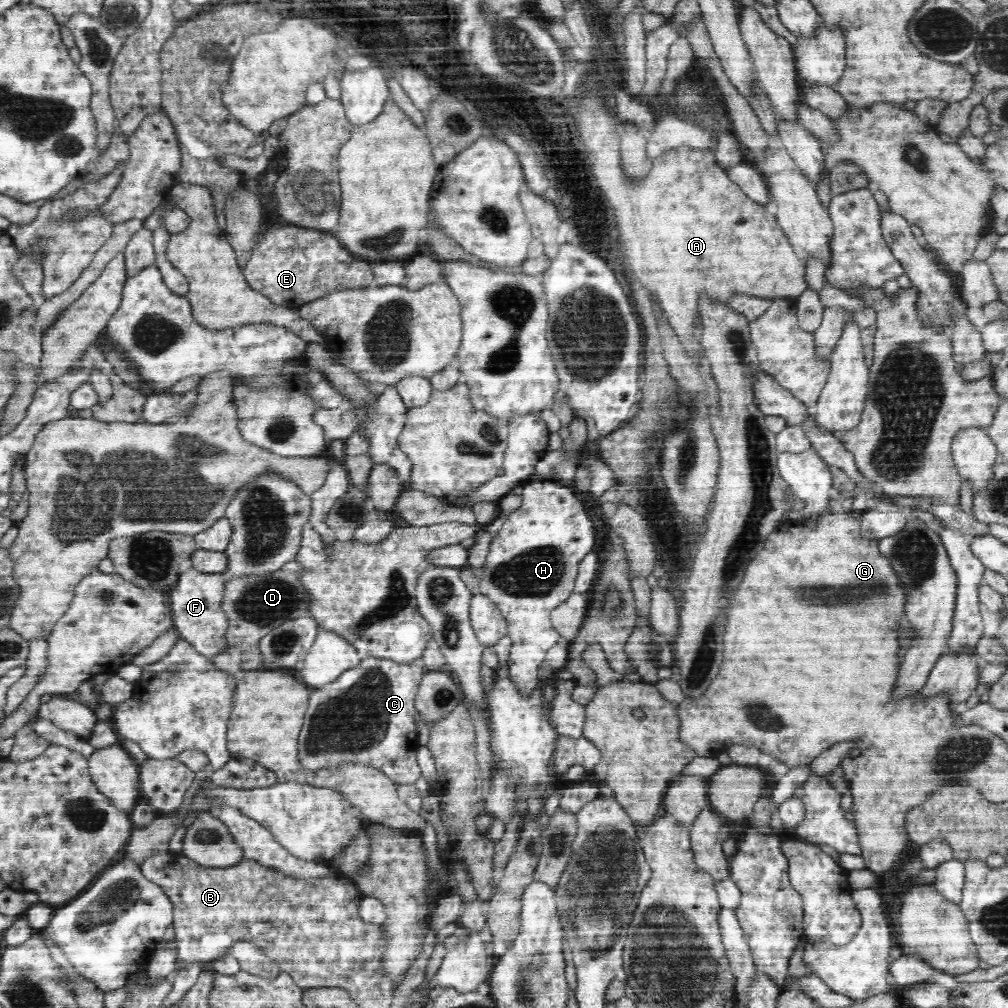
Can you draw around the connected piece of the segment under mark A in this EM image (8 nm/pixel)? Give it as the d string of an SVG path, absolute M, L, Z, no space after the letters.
M588 94L588 96L582 96L582 104L580 104L580 114L578 114L578 120L575 122L580 134L580 139L584 140L584 146L588 148L586 152L590 164L592 165L592 172L602 189L602 192L606 195L606 198L610 200L612 210L615 218L618 222L618 229L620 234L620 242L624 244L624 252L626 252L626 258L628 258L628 264L630 268L634 270L636 278L648 288L650 296L656 298L656 302L660 304L668 324L672 324L674 332L678 334L682 346L686 346L684 350L688 353L688 358L696 359L701 352L700 342L694 334L696 330L696 320L698 320L698 286L706 286L706 290L710 290L710 294L714 294L714 298L722 298L722 302L730 302L730 290L746 290L746 294L756 294L761 298L774 299L789 299L800 297L807 289L807 283L805 280L806 274L806 260L799 260L788 241L784 232L779 228L777 219L774 212L769 207L762 206L753 199L748 198L748 195L728 176L728 169L720 167L718 161L716 161L716 148L718 143L710 146L709 149L696 149L690 146L682 145L681 147L666 151L662 156L653 159L652 170L648 174L643 176L643 179L630 179L622 167L620 160L620 140L618 140L618 130L620 124L618 124L618 118L614 118L610 114L610 110L606 108L606 102L602 96L596 96L596 94Z

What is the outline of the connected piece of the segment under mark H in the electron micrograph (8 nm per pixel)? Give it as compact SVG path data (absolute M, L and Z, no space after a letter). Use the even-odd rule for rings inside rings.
M532 479L523 485L520 508L514 510L505 517L505 521L497 535L491 538L490 550L487 551L486 559L483 560L484 572L482 572L482 580L480 580L480 593L485 594L492 602L494 602L496 607L500 609L502 616L506 619L506 632L508 637L512 639L510 660L507 665L509 667L508 677L512 678L512 681L520 687L521 694L525 694L525 696L530 696L530 694L532 694L531 690L534 687L540 686L538 678L539 666L544 662L547 650L550 650L550 647L562 640L560 633L552 626L550 614L554 608L558 608L558 606L564 604L564 602L568 600L570 594L572 594L580 560L594 550L594 540L596 540L596 536L594 535L594 523L590 521L590 516L586 513L584 504L578 500L576 490L573 487L567 487L562 484L557 484L556 482L537 479Z

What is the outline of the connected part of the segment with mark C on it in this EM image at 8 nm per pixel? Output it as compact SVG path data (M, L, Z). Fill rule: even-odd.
M370 654L354 668L343 672L336 682L330 683L330 686L312 690L310 708L306 712L298 740L298 746L302 746L299 758L303 766L310 771L322 771L362 763L376 768L397 784L415 785L421 776L417 762L419 747L417 725L422 723L429 725L429 720L418 712L416 706L419 684L425 671L422 658L398 663L393 659L384 660Z

